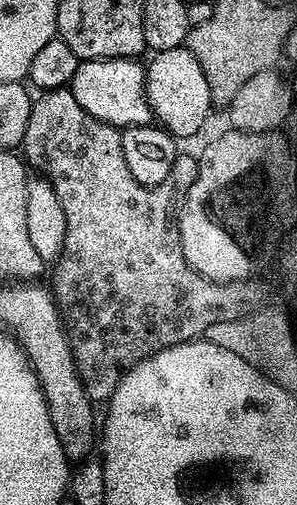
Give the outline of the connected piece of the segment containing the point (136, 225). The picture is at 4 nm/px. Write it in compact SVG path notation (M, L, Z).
M60 87L40 92L31 102L29 111L29 123L25 127L25 135L21 146L22 156L26 164L36 174L42 175L50 182L57 197L57 203L61 205L61 211L65 217L65 235L63 250L54 262L55 274L49 280L51 295L55 300L55 308L59 312L59 320L63 326L63 332L67 336L67 343L71 346L71 360L74 362L75 371L83 384L83 390L88 399L93 403L103 403L114 394L116 386L123 380L123 374L128 369L138 366L140 361L147 360L153 353L161 353L170 345L181 345L194 342L206 334L213 323L229 323L229 319L241 319L254 313L268 304L267 289L259 282L259 279L245 281L210 281L207 277L200 277L192 269L187 267L187 262L181 258L176 242L173 240L173 205L171 209L171 189L167 183L160 185L141 185L125 167L125 161L121 159L121 145L119 143L120 130L114 125L101 123L99 119L93 119L87 111L80 107L77 99L73 99L70 88Z

